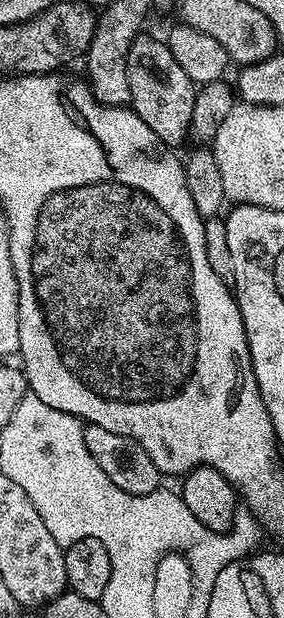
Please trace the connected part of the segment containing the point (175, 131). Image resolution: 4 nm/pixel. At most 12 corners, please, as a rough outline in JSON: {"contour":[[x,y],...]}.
{"contour":[[165,39],[128,50],[130,104],[148,130],[178,146],[196,84]]}

